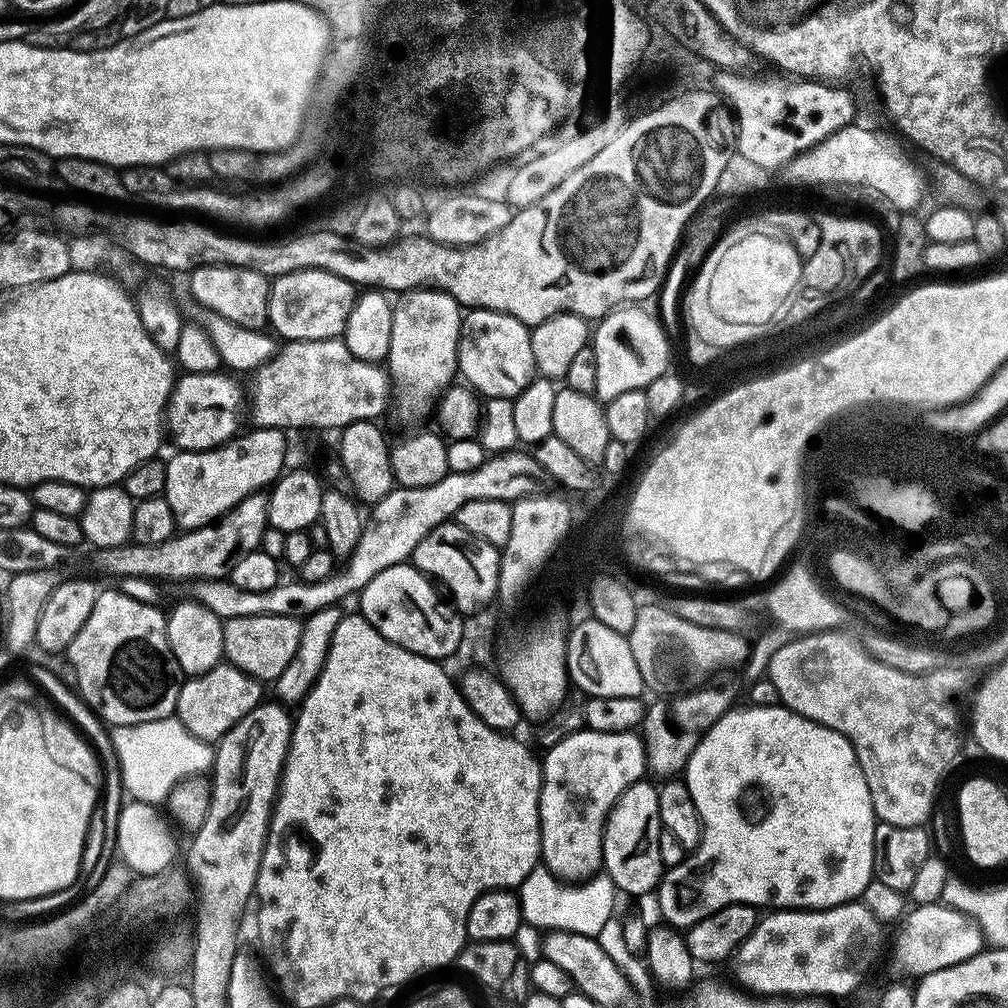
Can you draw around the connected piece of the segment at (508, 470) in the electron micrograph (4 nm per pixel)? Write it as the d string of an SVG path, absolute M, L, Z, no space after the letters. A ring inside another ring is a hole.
M509 450L489 455L482 462L482 466L478 466L478 470L449 472L433 485L421 488L393 487L392 492L386 494L386 498L371 505L372 517L367 517L359 534L362 537L362 546L359 546L360 550L355 554L354 562L350 562L352 572L328 584L330 596L336 602L343 601L340 592L345 592L347 597L351 597L353 594L348 588L351 588L354 594L359 593L360 589L366 586L366 582L374 578L374 574L395 564L405 563L418 546L418 542L422 542L422 538L426 538L426 534L430 534L430 530L434 530L439 524L451 521L465 501L474 498L494 498L514 502L525 495L529 491L528 476L538 472L538 465L527 451L520 451L524 450Z

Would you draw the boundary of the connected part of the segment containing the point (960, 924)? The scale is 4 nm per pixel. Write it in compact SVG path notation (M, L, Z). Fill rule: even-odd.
M940 902L913 907L900 926L894 952L897 960L914 976L933 973L934 970L968 961L983 951L986 944L984 930L974 916Z

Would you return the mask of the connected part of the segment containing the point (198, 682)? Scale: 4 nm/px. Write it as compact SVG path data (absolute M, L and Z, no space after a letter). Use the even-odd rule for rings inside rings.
M219 662L208 672L193 675L180 685L175 715L200 740L219 741L247 712L261 703L261 681L229 662Z

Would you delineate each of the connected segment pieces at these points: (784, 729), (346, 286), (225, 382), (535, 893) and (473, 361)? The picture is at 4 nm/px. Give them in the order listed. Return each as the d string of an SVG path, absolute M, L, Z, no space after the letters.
M733 707L711 721L713 724L706 728L682 772L682 779L690 790L690 798L694 798L694 806L700 815L704 833L699 846L691 849L678 866L667 869L655 889L663 923L677 930L693 928L695 924L702 922L702 918L731 904L751 904L760 910L833 908L863 897L866 886L874 879L874 834L878 821L874 806L870 802L870 786L866 786L866 774L862 774L862 766L854 754L854 746L850 746L850 742L842 734L810 718L800 716L797 712L791 712L789 708L738 707Z
M302 268L275 277L268 286L268 318L271 331L285 341L330 340L339 337L344 330L348 311L352 308L354 285L348 281L317 268Z
M224 370L184 372L172 385L172 396L166 409L166 432L177 444L177 449L205 452L227 444L241 431L240 403L243 400L245 403L246 396L240 393L240 384L235 379L239 380Z
M537 866L520 884L518 895L520 915L534 927L557 932L577 932L596 938L601 935L599 932L607 926L616 908L618 889L607 874L596 874L583 882L565 882L547 866Z
M469 307L460 322L456 362L459 375L465 376L463 379L467 387L486 398L497 396L512 400L519 396L536 372L529 325L514 318L509 312Z

